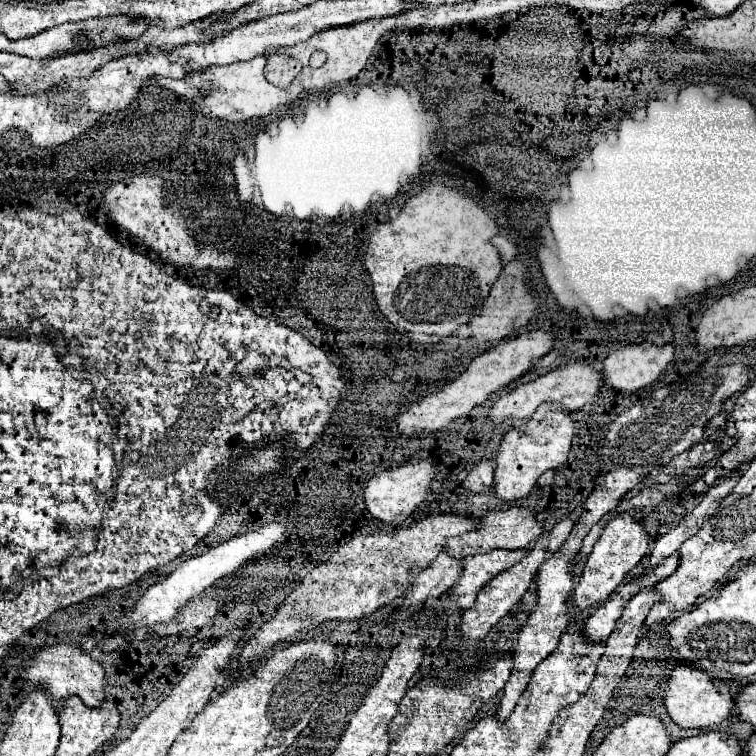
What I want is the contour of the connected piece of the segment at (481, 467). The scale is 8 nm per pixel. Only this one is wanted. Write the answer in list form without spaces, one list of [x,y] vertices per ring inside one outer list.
[[[483,461],[469,471],[469,475],[463,481],[465,489],[471,493],[485,493],[493,487],[493,465],[489,461]]]

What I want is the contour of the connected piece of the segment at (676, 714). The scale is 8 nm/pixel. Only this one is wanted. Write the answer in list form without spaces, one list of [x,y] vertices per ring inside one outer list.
[[[681,663],[675,667],[671,673],[671,679],[665,689],[665,707],[671,715],[671,719],[679,727],[715,727],[721,721],[729,719],[735,709],[735,695],[733,691],[733,681],[725,679],[713,679],[705,669],[699,669],[691,663]]]

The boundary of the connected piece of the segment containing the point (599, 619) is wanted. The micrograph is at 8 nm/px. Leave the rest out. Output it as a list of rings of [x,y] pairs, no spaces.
[[[627,581],[621,591],[613,593],[603,605],[599,605],[593,615],[585,621],[583,635],[589,643],[605,643],[607,637],[611,635],[615,621],[621,617],[625,605],[639,593],[639,583],[637,581]]]

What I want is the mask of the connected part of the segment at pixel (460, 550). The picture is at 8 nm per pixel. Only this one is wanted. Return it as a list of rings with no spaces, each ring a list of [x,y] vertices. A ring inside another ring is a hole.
[[[511,507],[507,511],[489,511],[485,517],[479,519],[479,527],[471,529],[469,533],[447,539],[443,551],[459,559],[459,557],[475,555],[475,553],[489,553],[491,549],[529,549],[539,539],[541,533],[543,533],[541,521],[527,507]]]

